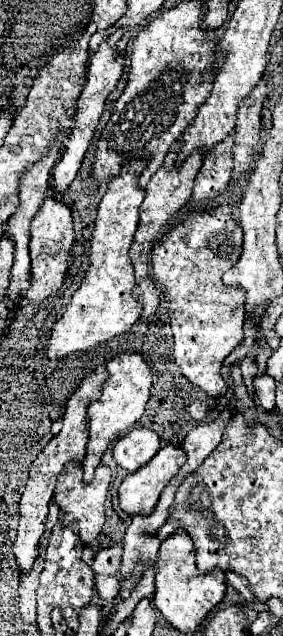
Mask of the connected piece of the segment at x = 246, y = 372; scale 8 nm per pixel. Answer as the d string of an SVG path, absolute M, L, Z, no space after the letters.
M243 359L241 361L241 371L243 371L243 383L247 385L249 395L253 395L253 377L259 373L259 365L257 359Z

